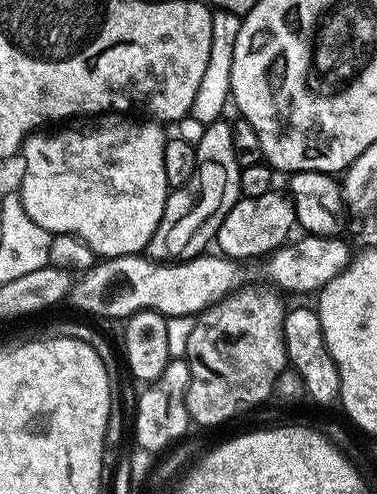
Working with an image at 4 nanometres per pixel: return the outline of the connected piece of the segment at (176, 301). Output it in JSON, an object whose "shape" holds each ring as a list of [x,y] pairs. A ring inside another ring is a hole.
{"shape":[[[203,252],[198,258],[174,261],[150,262],[147,256],[137,254],[96,261],[72,287],[70,301],[75,301],[77,309],[99,318],[126,320],[142,310],[153,310],[169,319],[198,316],[242,287],[242,265],[234,258]]]}

